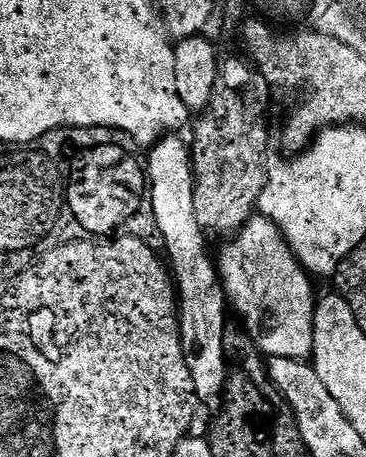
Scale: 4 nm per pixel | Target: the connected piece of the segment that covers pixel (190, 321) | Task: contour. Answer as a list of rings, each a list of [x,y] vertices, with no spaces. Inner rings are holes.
[[[167,135],[157,141],[148,153],[148,181],[148,199],[154,212],[152,225],[162,236],[164,253],[172,270],[172,280],[180,302],[182,346],[188,371],[192,371],[192,383],[196,383],[199,402],[214,401],[218,396],[219,400],[228,389],[228,358],[224,351],[228,302],[226,292],[222,290],[222,281],[218,277],[215,258],[206,250],[207,234],[196,215],[191,146],[187,142],[185,145],[180,138],[173,135]]]

